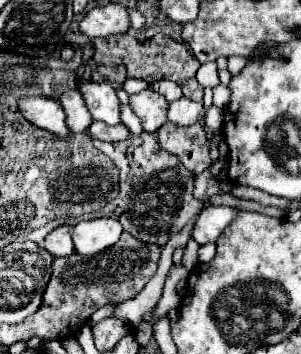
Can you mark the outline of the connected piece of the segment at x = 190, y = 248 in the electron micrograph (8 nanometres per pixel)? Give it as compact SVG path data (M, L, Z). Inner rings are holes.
M190 239L187 242L186 247L184 248L183 261L182 264L191 271L194 267L198 266L198 249L200 245L196 243L193 239Z

